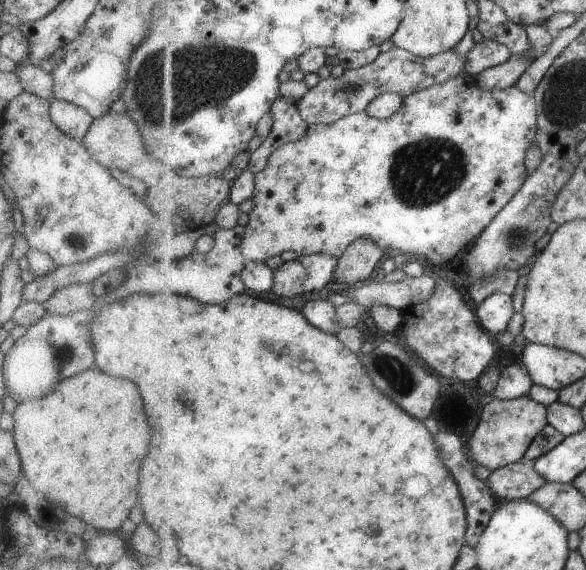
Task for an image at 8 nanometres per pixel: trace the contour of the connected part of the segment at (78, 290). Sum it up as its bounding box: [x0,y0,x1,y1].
[42,284,96,316]

